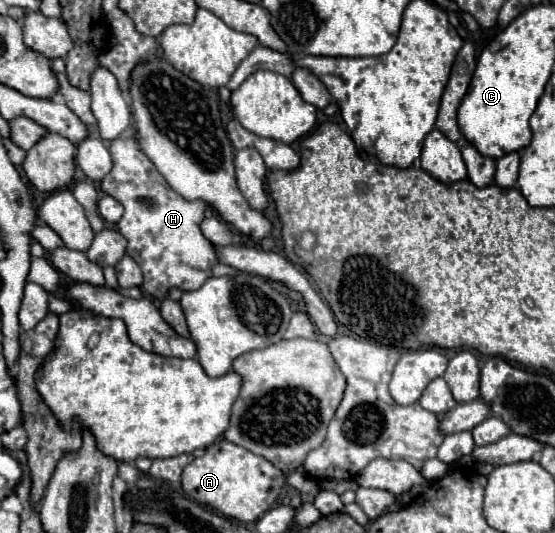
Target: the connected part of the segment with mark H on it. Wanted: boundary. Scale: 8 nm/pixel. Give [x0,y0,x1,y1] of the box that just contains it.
[102,138,218,300]

